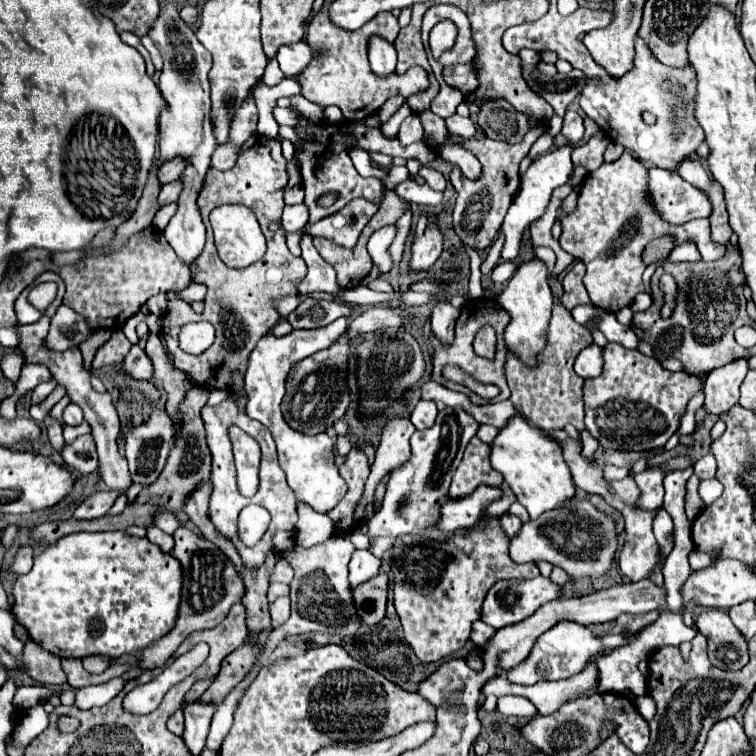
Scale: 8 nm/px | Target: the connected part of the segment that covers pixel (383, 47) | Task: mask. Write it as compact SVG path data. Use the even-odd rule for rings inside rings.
M373 36L369 40L369 64L371 64L373 74L377 74L381 78L393 74L395 64L397 64L397 54L395 54L393 44L379 36Z

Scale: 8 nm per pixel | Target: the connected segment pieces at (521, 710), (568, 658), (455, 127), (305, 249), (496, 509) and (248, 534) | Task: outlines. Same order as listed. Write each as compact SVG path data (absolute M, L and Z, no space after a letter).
M503 696L497 700L497 710L503 716L517 716L517 718L535 718L539 716L537 708L521 696Z
M561 620L559 624L555 624L555 628L547 630L543 636L537 638L527 660L523 660L509 672L509 680L515 684L535 684L539 680L563 680L567 676L575 676L587 666L587 662L595 654L599 654L607 646L607 640L609 636L599 638L583 624Z
M453 114L453 116L449 116L445 122L447 122L447 128L449 128L451 134L463 136L463 138L473 138L473 136L477 134L477 126L473 124L473 120L471 120L469 116L463 118L463 116L459 116L459 114Z
M305 234L301 238L301 258L307 264L307 276L303 278L303 282L299 284L299 292L329 292L333 296L345 292L345 288L341 288L335 280L335 270L331 264L327 264L319 252L313 246L313 236Z
M501 486L501 490L503 490L503 498L487 506L487 514L489 514L489 516L493 516L493 518L495 518L495 516L499 518L501 514L505 514L505 512L507 512L507 508L511 506L511 502L515 500L515 498L511 496L511 492L507 490L507 486Z
M245 506L239 514L239 520L237 520L237 530L239 530L239 540L247 546L247 548L253 548L261 538L263 534L267 532L269 528L269 512L261 506Z

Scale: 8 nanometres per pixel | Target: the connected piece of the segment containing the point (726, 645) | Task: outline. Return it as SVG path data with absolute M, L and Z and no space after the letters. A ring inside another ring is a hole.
M705 610L695 618L697 630L709 642L709 662L721 670L739 670L747 664L747 642L731 624L727 612Z

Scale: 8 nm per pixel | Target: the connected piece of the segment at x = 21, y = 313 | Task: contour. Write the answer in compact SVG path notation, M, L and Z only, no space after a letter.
M33 285L27 287L21 292L21 296L17 298L17 304L15 304L17 324L19 324L19 326L27 326L27 324L34 323L43 315L36 308L33 308L29 302L27 302L27 295L32 286Z

